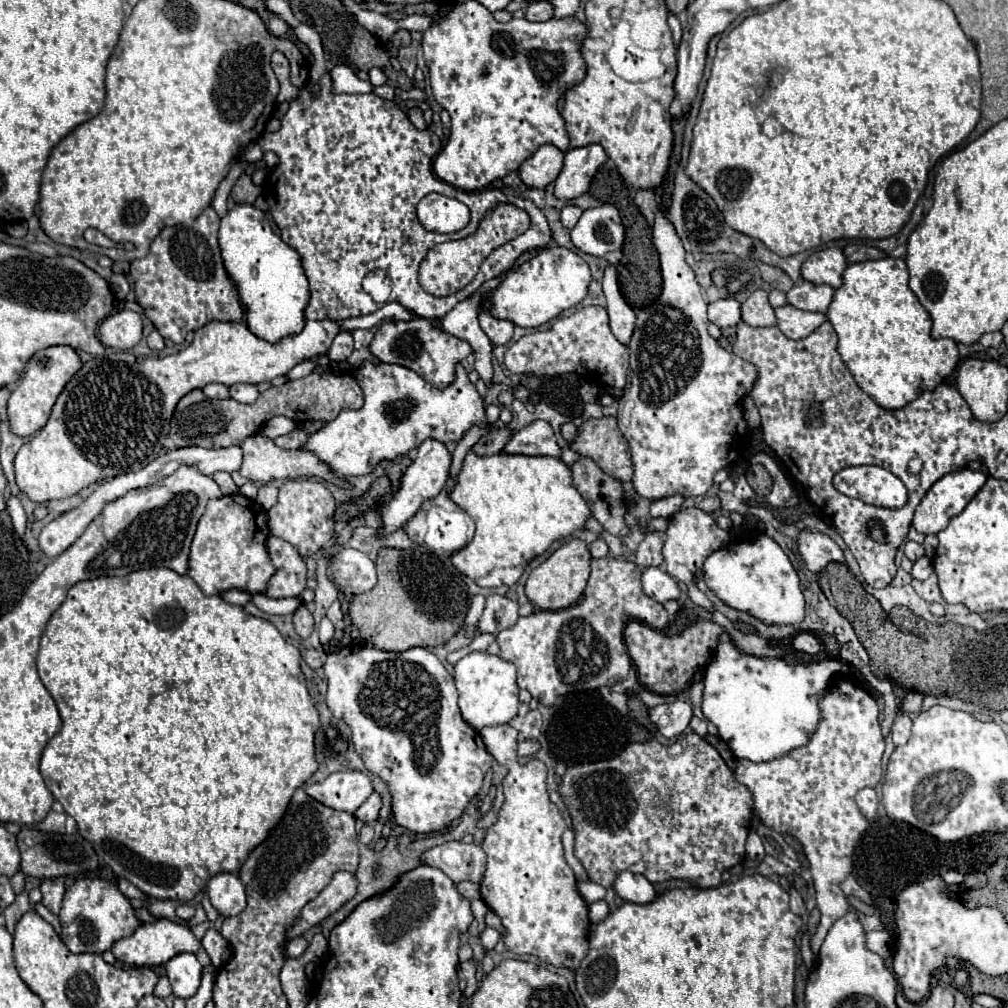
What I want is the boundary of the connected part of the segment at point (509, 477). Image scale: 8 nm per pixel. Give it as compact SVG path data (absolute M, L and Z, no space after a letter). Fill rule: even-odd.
M468 451L460 473L456 475L456 485L450 491L450 499L464 509L472 519L476 519L476 535L474 539L456 551L450 561L452 565L476 581L478 587L500 587L514 585L522 577L526 565L542 555L554 541L568 537L576 529L584 527L590 509L580 493L572 487L572 473L568 465L554 457L528 457L528 455L512 455L512 453L496 453L496 455L476 455Z

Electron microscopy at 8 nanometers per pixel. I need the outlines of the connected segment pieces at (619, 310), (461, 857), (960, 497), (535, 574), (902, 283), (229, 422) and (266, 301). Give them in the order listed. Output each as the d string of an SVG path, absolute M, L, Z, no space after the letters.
M608 265L604 269L604 279L602 279L602 289L604 289L604 297L608 303L608 317L610 317L610 329L614 333L614 337L620 343L630 343L632 331L634 331L634 309L630 309L630 305L624 301L620 287L618 287L618 277L616 277L616 267Z
M444 843L422 855L424 863L442 869L454 883L480 883L486 871L486 853L474 843Z
M972 469L954 471L954 473L948 473L948 475L944 475L942 479L938 479L938 481L930 487L930 491L926 493L926 497L922 499L920 507L916 507L914 523L912 523L914 529L916 529L918 533L924 533L924 535L942 531L942 529L948 525L948 521L950 521L952 517L956 517L956 515L970 503L970 499L978 493L978 489L982 489L982 485L986 483L986 479L988 479L986 473L982 473L982 471L972 471Z
M570 539L558 551L554 551L540 567L536 567L526 581L526 597L540 609L556 611L574 605L588 583L590 577L590 551L582 539Z
M904 259L852 263L842 273L842 285L826 311L838 335L838 353L858 387L884 409L900 409L924 389L934 389L958 365L958 345L952 339L930 337L930 315L908 289Z
M320 369L308 377L288 381L282 387L270 387L268 391L260 393L260 397L250 405L242 405L234 399L210 401L200 389L194 389L178 401L170 421L170 437L174 439L176 447L190 447L190 445L198 445L206 449L230 447L230 445L242 445L246 437L258 433L262 425L276 415L286 415L296 423L310 419L332 421L334 417L338 417L342 409L360 409L362 405L364 405L364 395L352 375L322 373Z
M236 203L226 217L220 221L218 229L218 241L222 249L222 259L226 265L228 275L238 283L240 301L246 305L246 323L252 333L256 333L260 339L268 343L276 343L278 339L298 333L304 325L304 307L308 305L310 293L308 293L308 281L304 277L304 269L300 265L300 255L288 247L278 235L274 235L266 215L248 203Z

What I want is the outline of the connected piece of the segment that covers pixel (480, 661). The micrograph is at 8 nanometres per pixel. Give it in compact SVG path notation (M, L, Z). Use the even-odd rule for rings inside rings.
M474 651L456 663L456 689L458 689L458 705L464 721L482 731L484 727L510 723L518 713L518 685L516 685L516 669L512 663L500 659L498 655L488 655L482 651Z

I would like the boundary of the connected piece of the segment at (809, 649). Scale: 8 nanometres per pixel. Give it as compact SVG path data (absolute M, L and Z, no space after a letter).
M800 631L792 637L792 643L790 647L794 651L800 651L800 653L808 653L808 655L818 655L820 651L820 641L812 635L812 633L806 633L806 631Z

